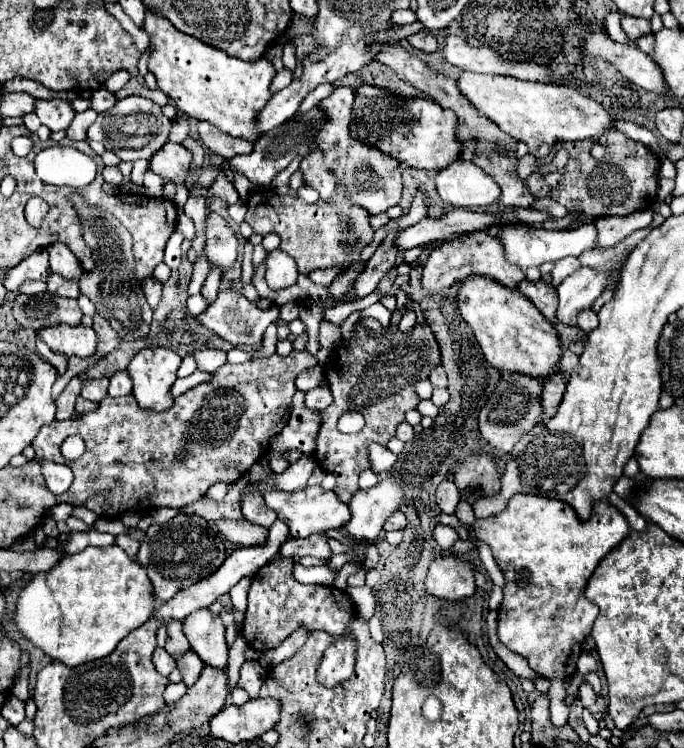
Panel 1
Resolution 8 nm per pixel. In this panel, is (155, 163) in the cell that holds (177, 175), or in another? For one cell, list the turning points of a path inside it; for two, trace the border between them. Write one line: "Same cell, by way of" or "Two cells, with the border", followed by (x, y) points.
Same cell, by way of (166, 164)

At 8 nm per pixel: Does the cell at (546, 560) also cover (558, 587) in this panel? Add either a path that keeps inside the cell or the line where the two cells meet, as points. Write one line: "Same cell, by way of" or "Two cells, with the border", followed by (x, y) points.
Same cell, by way of (552, 574)

